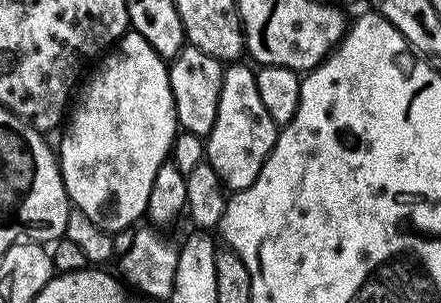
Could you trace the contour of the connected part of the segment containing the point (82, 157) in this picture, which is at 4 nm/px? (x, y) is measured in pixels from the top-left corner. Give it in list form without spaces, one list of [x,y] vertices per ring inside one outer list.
[[[131,29],[125,30],[99,60],[98,66],[100,68],[89,77],[84,92],[82,87],[67,116],[68,132],[61,137],[60,147],[58,143],[58,158],[62,181],[73,208],[86,213],[86,217],[102,230],[115,233],[129,230],[145,218],[150,185],[154,185],[158,169],[169,158],[178,134],[178,124],[168,80],[168,63],[152,48],[150,41],[146,41],[146,37]]]

